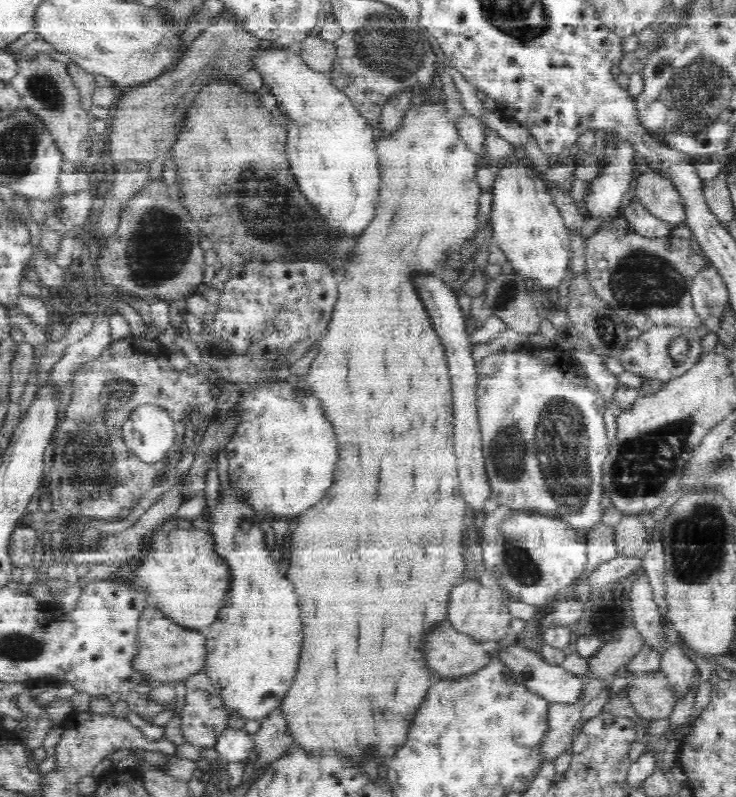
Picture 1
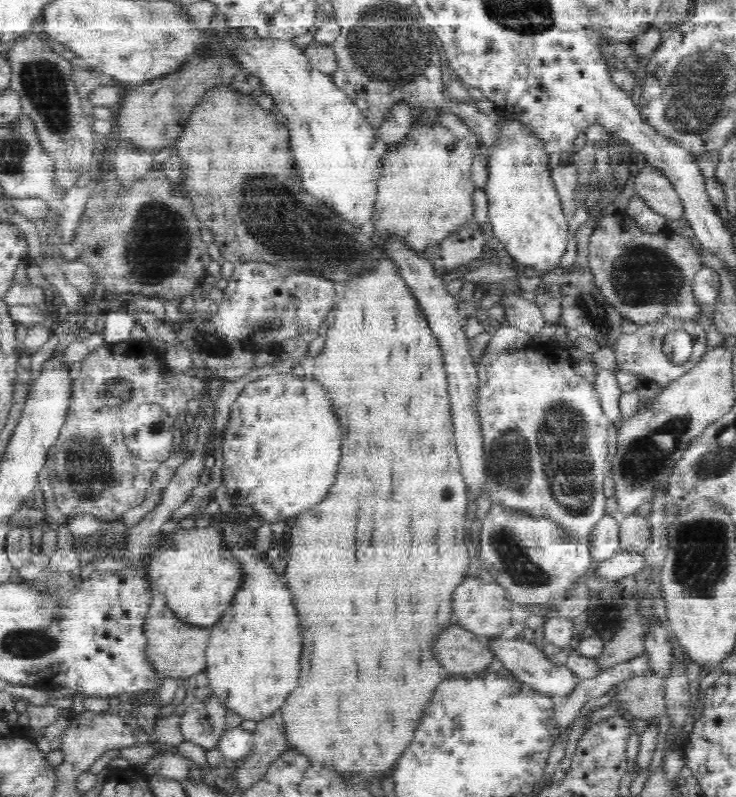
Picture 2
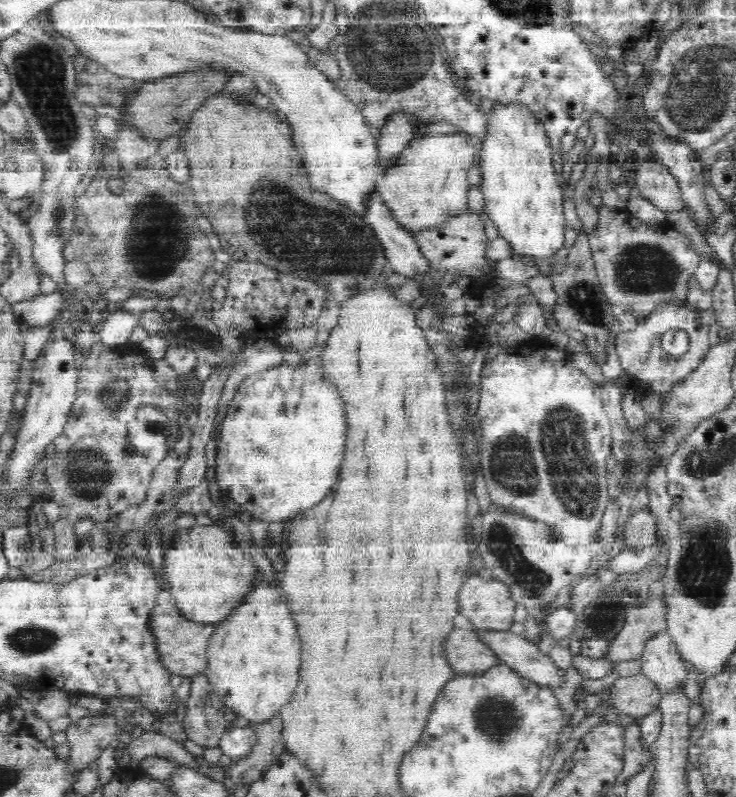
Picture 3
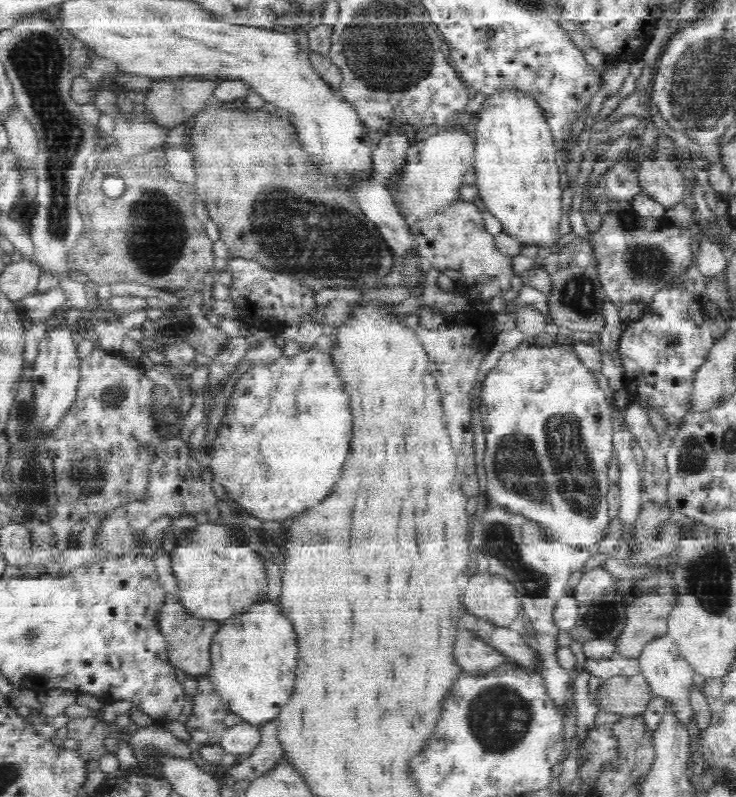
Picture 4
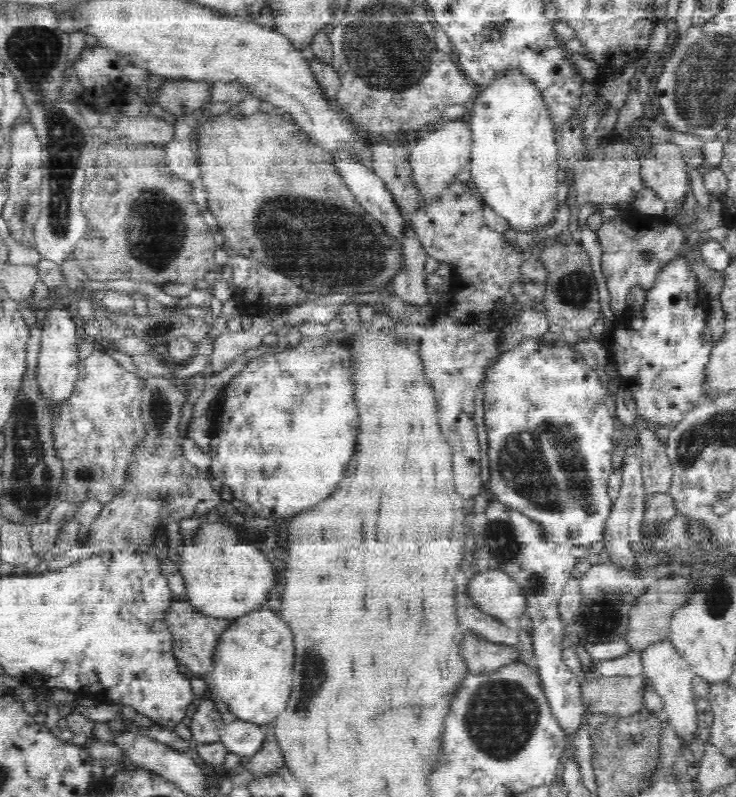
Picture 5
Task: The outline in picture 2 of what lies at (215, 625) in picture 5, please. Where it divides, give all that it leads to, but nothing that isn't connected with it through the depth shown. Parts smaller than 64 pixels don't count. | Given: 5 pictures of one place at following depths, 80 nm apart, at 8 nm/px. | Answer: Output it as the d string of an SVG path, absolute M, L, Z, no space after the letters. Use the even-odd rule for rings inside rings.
M155 591L146 617L145 633L150 642L150 663L164 677L186 680L189 676L202 673L206 668L206 650L211 625L206 627L192 626L180 620L175 612L168 606L168 599L164 593Z

